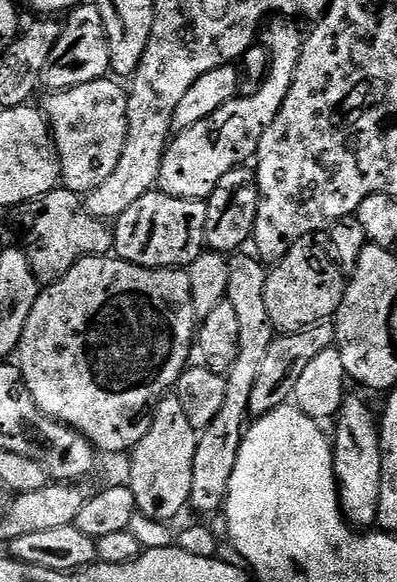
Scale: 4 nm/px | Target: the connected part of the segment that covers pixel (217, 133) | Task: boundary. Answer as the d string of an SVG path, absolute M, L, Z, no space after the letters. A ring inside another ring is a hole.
M270 20L260 31L260 45L270 54L270 71L261 79L253 92L243 93L224 104L208 120L192 124L192 128L179 130L173 135L166 148L166 155L160 164L157 189L168 196L205 200L218 186L218 181L228 172L239 169L255 157L258 145L276 112L284 104L292 86L292 76L296 74L296 64L300 62L300 52L304 41L304 30L294 20Z

